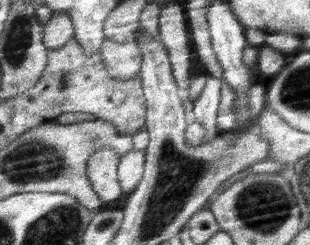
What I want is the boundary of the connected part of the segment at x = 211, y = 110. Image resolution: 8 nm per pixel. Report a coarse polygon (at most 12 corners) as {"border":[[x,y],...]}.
{"border":[[206,73],[192,120],[205,127],[203,143],[220,133],[216,120],[222,84]]}

